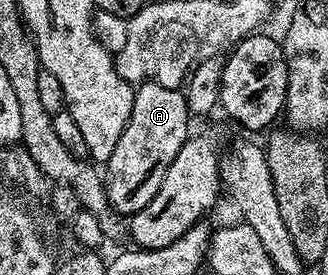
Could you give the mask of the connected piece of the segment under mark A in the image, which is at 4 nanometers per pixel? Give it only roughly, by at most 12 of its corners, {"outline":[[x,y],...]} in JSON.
{"outline":[[137,85],[104,164],[123,218],[156,198],[191,135],[179,89]]}

